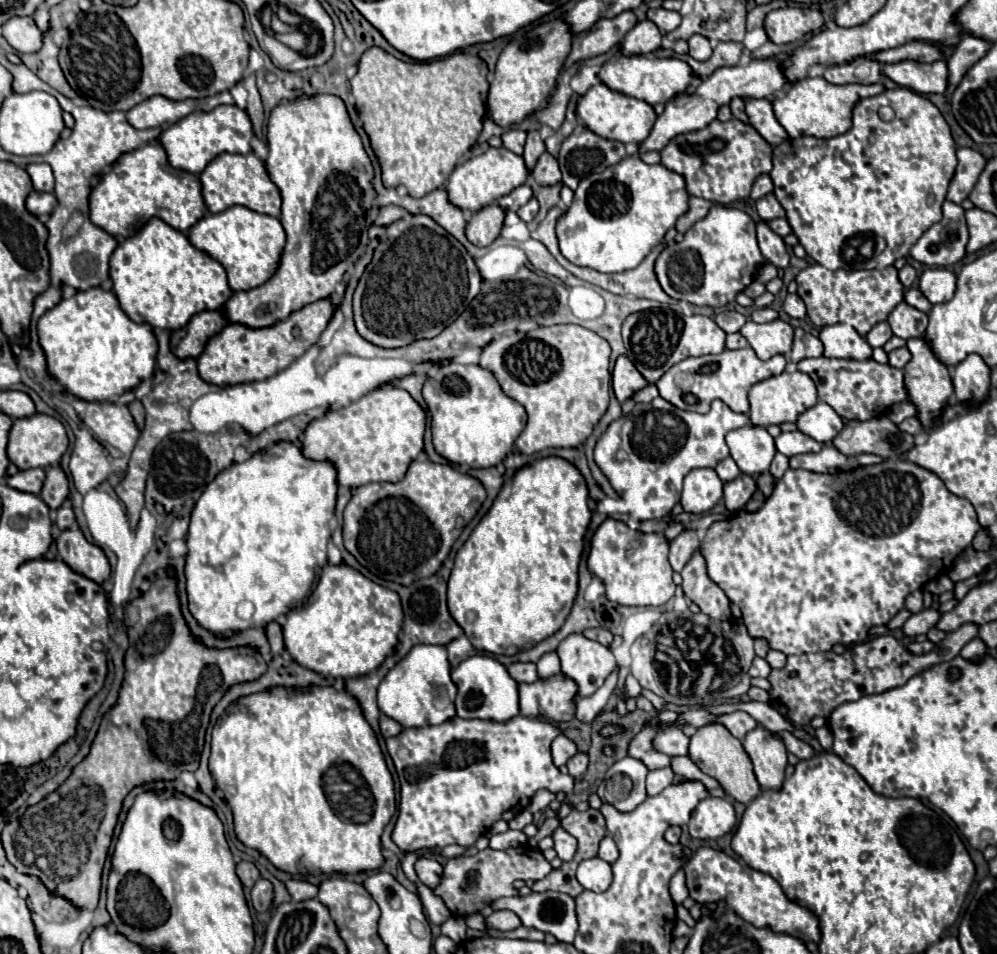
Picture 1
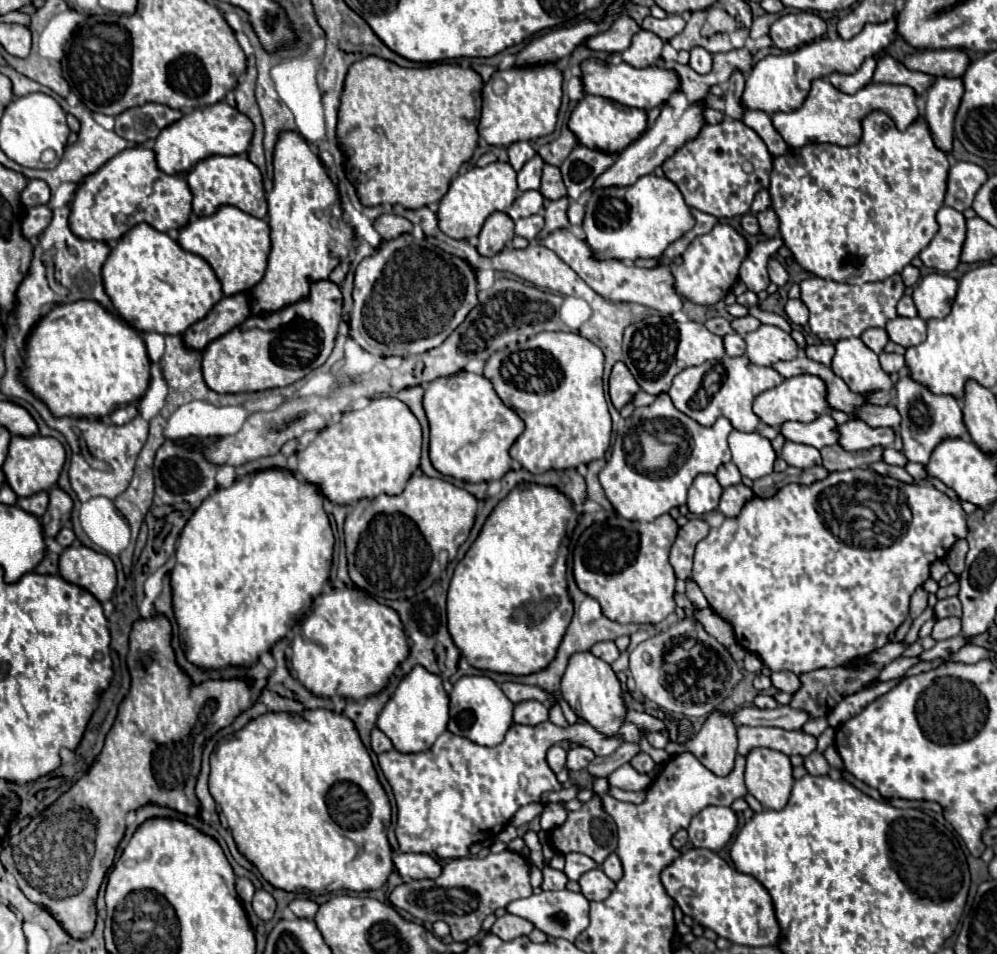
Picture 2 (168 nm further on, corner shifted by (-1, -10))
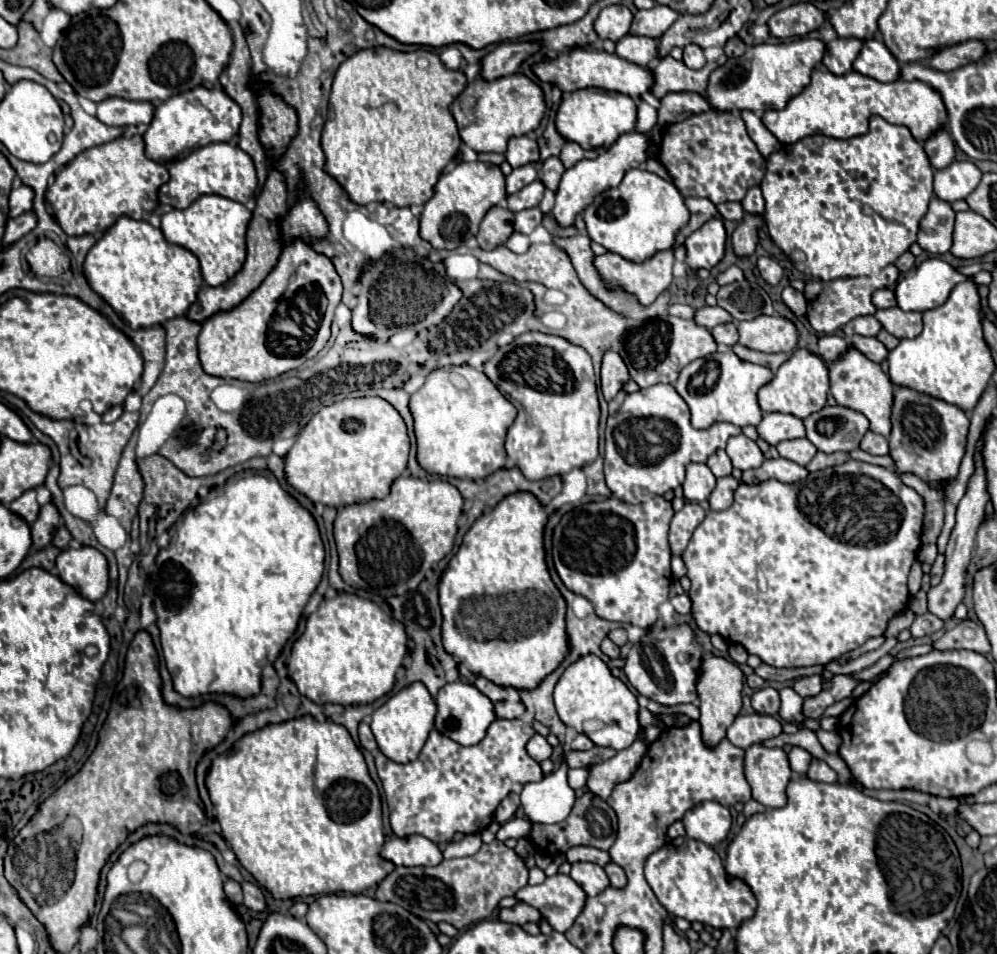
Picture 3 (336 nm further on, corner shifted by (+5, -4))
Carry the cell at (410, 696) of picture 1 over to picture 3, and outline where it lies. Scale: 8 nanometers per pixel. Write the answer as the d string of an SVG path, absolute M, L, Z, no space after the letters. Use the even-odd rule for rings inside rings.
M421 682L411 684L409 688L397 692L395 696L391 696L381 708L377 708L373 712L373 720L371 720L371 730L373 736L377 740L379 750L393 762L397 764L407 764L411 760L415 760L415 756L419 756L431 728L433 728L433 718L435 718L435 702L429 696L427 688Z

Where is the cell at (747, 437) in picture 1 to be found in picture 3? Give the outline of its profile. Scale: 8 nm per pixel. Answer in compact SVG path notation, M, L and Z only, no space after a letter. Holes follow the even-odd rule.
M739 434L739 436L733 436L729 442L727 442L727 454L733 462L735 468L739 470L749 470L749 468L759 468L763 464L763 454L757 446L757 442L749 440L747 436Z

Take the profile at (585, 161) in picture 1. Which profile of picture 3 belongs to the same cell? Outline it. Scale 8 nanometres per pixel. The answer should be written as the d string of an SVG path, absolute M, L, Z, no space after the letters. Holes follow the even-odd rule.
M567 142L563 146L563 152L561 152L559 158L561 158L561 162L563 162L565 168L571 168L579 160L583 160L583 158L595 158L595 156L597 156L595 150L583 150L577 142Z

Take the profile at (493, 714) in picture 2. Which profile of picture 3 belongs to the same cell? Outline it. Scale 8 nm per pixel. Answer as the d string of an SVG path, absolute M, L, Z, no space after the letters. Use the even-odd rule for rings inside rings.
M453 682L453 684L445 684L439 694L437 694L437 716L435 716L435 728L455 740L457 744L463 746L473 746L477 742L481 742L487 734L489 724L495 720L495 712L493 712L493 702L483 696L473 684L463 684L463 682Z

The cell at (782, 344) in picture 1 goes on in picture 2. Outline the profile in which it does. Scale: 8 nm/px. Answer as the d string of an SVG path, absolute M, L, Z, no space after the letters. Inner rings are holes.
M759 326L745 336L747 358L757 366L773 366L781 360L793 360L799 354L797 342L791 334L777 326Z

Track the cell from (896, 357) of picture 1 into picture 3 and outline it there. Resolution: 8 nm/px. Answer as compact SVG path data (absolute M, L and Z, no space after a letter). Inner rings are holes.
M851 336L851 346L855 348L855 350L859 350L861 354L865 354L869 360L873 360L873 362L881 362L881 360L885 360L887 358L887 348L877 340L877 338L867 338L867 336Z

